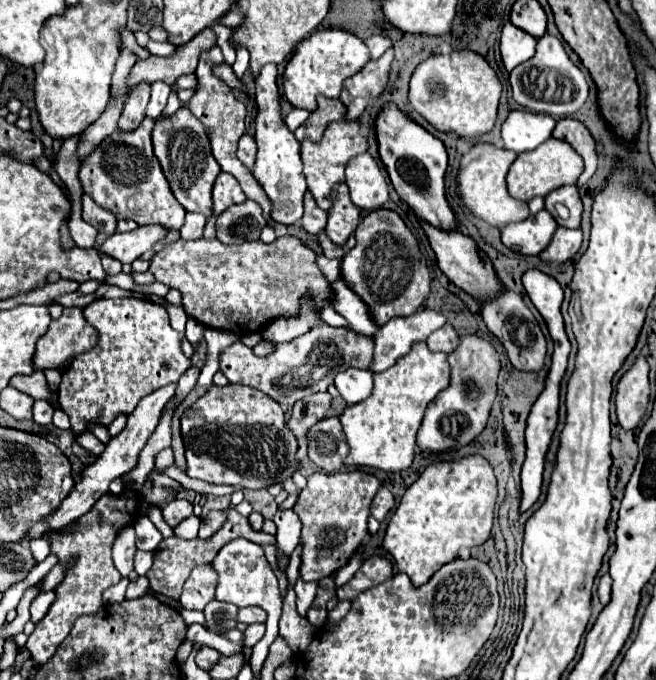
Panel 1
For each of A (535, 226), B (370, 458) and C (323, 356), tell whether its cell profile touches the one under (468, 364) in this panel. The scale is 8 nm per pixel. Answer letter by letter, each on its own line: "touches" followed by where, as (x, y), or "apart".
A: apart
B: touches (433, 399)
C: apart

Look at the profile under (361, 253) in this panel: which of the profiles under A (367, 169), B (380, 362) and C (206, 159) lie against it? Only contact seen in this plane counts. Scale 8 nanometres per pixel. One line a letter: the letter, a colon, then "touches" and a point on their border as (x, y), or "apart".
A: touches (372, 210)
B: touches (401, 315)
C: apart

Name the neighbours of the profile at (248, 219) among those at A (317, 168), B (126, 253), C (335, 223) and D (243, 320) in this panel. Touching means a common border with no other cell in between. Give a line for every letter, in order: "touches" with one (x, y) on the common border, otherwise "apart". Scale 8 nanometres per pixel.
A: apart
B: apart
C: apart
D: touches (235, 243)

